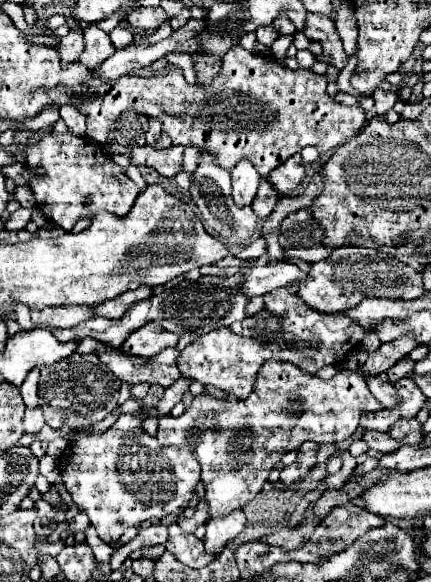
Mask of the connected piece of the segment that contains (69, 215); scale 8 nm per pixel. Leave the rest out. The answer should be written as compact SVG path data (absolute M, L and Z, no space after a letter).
M63 120L53 124L53 130L47 132L35 146L25 154L25 166L31 174L37 168L45 168L45 176L31 176L29 188L35 196L35 204L41 214L65 232L71 232L75 222L85 216L85 212L99 214L109 212L113 216L127 216L139 196L139 188L125 176L125 172L111 160L105 146L95 144L89 136L75 136L69 132Z

